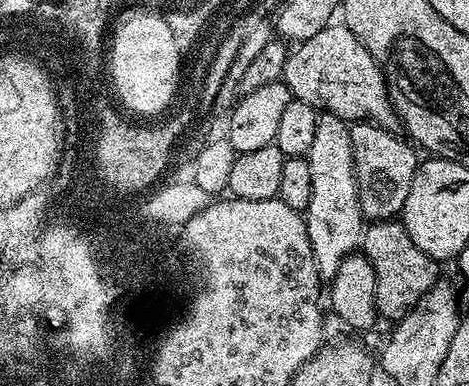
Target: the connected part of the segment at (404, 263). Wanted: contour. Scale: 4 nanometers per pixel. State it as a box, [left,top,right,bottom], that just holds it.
[361,219,440,323]

